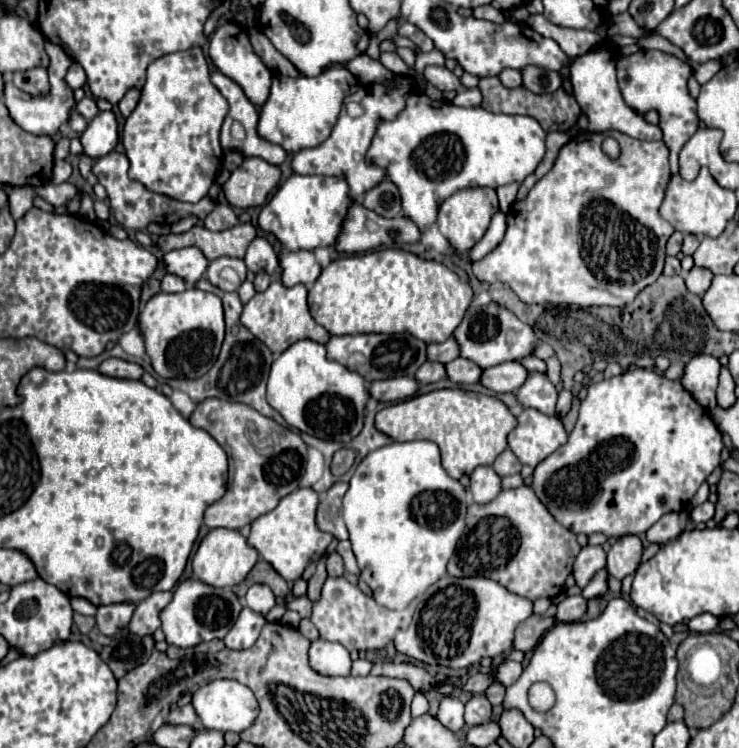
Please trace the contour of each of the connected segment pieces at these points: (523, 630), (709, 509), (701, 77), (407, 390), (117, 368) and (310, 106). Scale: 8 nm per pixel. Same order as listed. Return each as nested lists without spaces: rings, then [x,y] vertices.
[[[532,614],[530,618],[526,618],[518,628],[516,628],[516,636],[514,636],[514,648],[528,652],[532,650],[540,638],[556,624],[554,618],[550,616],[542,616],[542,614]]]
[[[704,502],[700,506],[696,506],[692,512],[690,512],[690,520],[692,524],[700,524],[700,522],[708,522],[714,518],[714,504],[712,502]]]
[[[712,60],[712,62],[704,62],[700,64],[696,70],[694,70],[694,78],[700,82],[700,84],[706,84],[718,70],[720,70],[720,62],[718,60]]]
[[[388,378],[384,382],[372,382],[370,384],[370,394],[376,400],[382,402],[396,402],[396,400],[406,400],[414,396],[418,390],[418,380],[416,378]]]
[[[108,358],[100,364],[98,368],[102,374],[106,372],[106,376],[114,376],[114,378],[130,378],[130,380],[140,380],[144,374],[144,368],[140,364],[134,362],[126,362],[122,358]]]
[[[330,68],[314,78],[308,76],[290,78],[274,74],[270,96],[260,110],[258,134],[264,140],[282,146],[290,154],[304,148],[320,146],[332,134],[338,122],[344,96],[356,92],[358,86],[360,86],[358,78],[352,76],[346,68]]]

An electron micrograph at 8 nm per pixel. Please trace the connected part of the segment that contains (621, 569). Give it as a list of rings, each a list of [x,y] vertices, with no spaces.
[[[638,536],[618,538],[608,552],[608,574],[622,580],[628,574],[634,574],[642,558],[642,542]]]

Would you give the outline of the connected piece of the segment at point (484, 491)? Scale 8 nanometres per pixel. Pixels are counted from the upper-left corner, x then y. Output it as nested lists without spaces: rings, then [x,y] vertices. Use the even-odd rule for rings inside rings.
[[[478,466],[470,476],[470,492],[476,504],[492,502],[502,490],[500,476],[494,472],[492,466]]]

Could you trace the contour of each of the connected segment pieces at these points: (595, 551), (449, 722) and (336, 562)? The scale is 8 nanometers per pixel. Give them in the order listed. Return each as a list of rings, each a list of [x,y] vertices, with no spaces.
[[[584,546],[574,562],[574,578],[576,578],[576,584],[580,588],[584,588],[590,578],[606,566],[606,552],[602,550],[602,546]]]
[[[446,696],[440,702],[438,720],[452,732],[462,730],[464,728],[464,704],[454,696]]]
[[[332,552],[328,556],[328,562],[326,562],[326,568],[328,568],[328,576],[330,578],[338,578],[344,574],[344,564],[342,564],[342,558],[338,552]]]

